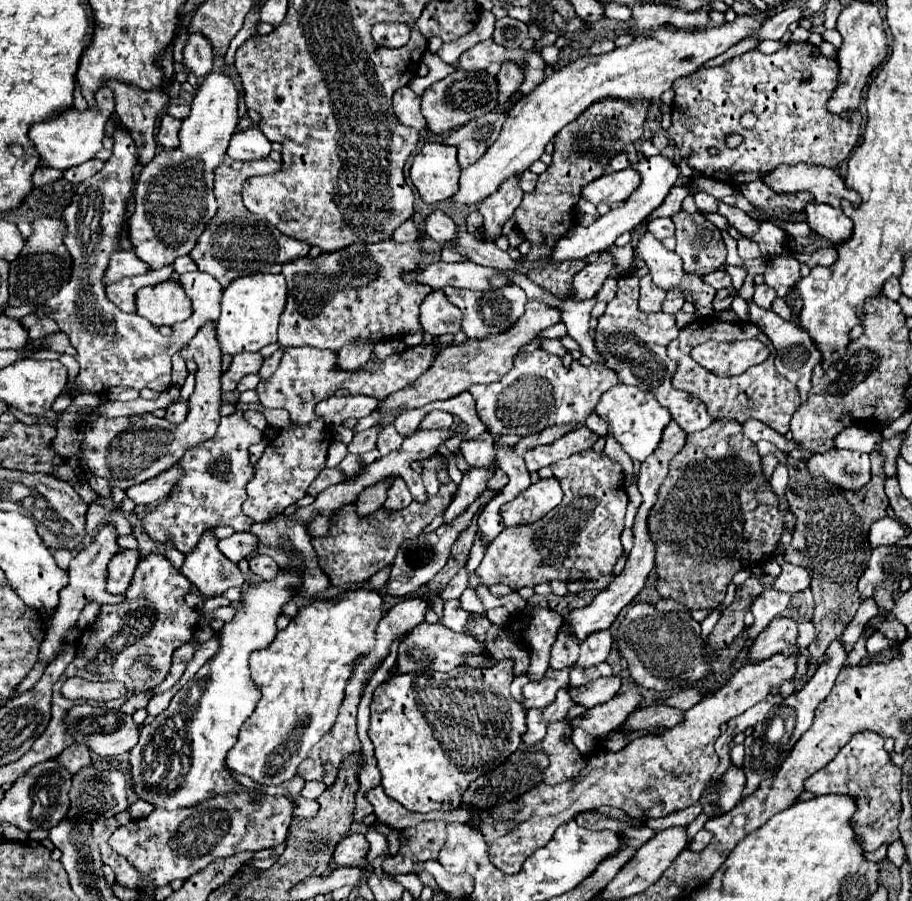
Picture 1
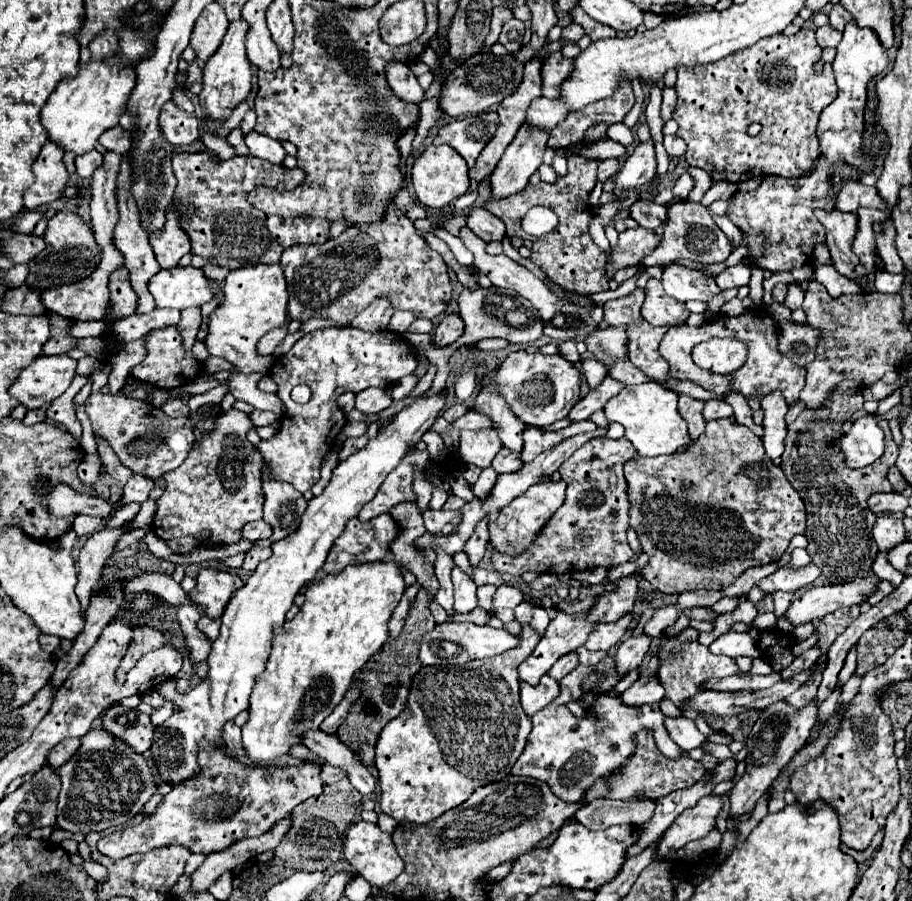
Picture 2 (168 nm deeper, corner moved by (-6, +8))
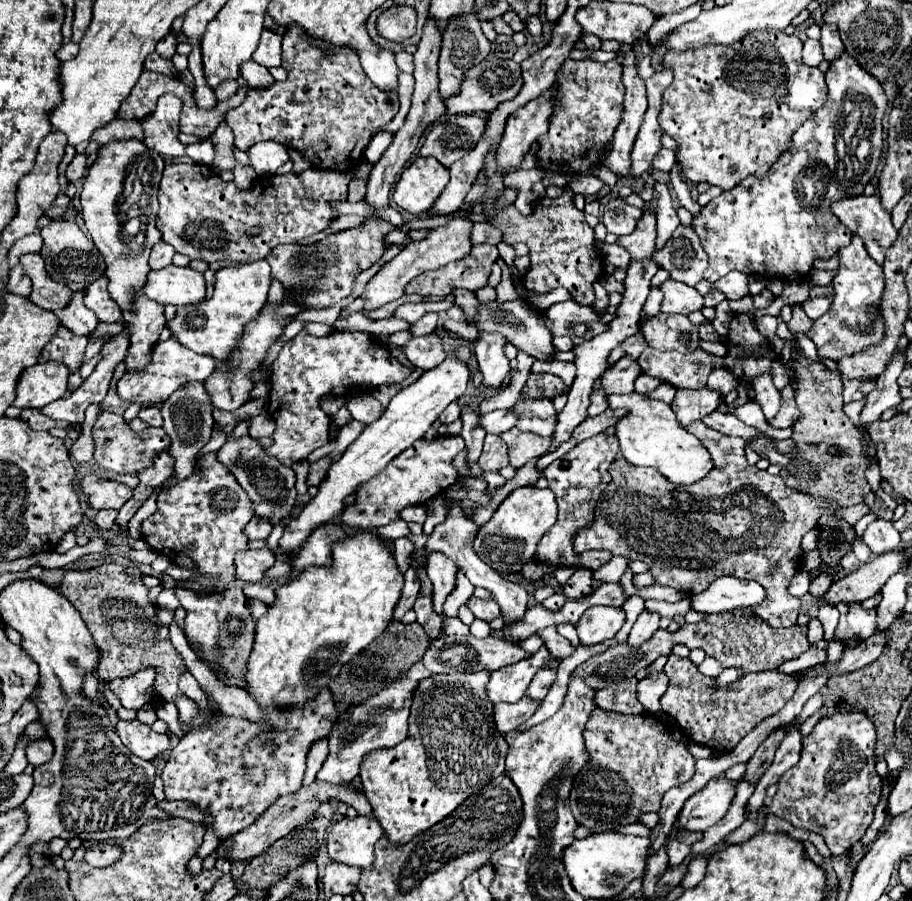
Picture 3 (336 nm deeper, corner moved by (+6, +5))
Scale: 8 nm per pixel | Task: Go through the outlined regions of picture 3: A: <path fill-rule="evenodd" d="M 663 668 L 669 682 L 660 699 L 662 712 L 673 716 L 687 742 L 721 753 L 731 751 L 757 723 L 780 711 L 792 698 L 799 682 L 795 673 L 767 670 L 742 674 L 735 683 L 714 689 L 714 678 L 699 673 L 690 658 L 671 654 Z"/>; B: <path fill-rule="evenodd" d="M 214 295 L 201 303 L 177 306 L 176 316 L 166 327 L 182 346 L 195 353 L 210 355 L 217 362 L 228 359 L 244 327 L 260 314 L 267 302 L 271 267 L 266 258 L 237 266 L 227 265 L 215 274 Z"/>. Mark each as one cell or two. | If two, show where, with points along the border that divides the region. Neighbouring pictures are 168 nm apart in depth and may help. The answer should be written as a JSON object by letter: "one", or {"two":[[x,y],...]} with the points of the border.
{"A":"one","B":"one"}

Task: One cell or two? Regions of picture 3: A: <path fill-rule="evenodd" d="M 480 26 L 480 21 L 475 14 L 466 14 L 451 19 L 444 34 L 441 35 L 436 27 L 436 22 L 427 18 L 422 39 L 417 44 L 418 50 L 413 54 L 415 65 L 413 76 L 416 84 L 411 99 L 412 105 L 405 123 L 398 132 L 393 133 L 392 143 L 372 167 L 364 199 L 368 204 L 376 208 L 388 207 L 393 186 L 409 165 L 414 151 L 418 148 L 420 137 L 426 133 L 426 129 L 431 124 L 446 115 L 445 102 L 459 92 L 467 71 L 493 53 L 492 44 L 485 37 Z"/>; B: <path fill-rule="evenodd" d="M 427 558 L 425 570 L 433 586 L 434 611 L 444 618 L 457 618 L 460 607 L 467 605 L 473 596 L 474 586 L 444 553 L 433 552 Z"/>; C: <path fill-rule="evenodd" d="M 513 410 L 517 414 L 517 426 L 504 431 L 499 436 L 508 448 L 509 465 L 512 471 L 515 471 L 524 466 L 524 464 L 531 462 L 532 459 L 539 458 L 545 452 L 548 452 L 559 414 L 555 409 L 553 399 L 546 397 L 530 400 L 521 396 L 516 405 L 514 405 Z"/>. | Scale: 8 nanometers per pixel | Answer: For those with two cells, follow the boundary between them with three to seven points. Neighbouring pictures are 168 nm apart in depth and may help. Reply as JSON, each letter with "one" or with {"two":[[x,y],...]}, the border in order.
{"A":{"two":[[442,35],[437,58],[437,77],[439,96],[445,101]]},"B":{"two":[[458,569],[454,585],[443,601],[441,614]]},"C":{"two":[[517,425],[521,430],[534,432],[550,438]]}}

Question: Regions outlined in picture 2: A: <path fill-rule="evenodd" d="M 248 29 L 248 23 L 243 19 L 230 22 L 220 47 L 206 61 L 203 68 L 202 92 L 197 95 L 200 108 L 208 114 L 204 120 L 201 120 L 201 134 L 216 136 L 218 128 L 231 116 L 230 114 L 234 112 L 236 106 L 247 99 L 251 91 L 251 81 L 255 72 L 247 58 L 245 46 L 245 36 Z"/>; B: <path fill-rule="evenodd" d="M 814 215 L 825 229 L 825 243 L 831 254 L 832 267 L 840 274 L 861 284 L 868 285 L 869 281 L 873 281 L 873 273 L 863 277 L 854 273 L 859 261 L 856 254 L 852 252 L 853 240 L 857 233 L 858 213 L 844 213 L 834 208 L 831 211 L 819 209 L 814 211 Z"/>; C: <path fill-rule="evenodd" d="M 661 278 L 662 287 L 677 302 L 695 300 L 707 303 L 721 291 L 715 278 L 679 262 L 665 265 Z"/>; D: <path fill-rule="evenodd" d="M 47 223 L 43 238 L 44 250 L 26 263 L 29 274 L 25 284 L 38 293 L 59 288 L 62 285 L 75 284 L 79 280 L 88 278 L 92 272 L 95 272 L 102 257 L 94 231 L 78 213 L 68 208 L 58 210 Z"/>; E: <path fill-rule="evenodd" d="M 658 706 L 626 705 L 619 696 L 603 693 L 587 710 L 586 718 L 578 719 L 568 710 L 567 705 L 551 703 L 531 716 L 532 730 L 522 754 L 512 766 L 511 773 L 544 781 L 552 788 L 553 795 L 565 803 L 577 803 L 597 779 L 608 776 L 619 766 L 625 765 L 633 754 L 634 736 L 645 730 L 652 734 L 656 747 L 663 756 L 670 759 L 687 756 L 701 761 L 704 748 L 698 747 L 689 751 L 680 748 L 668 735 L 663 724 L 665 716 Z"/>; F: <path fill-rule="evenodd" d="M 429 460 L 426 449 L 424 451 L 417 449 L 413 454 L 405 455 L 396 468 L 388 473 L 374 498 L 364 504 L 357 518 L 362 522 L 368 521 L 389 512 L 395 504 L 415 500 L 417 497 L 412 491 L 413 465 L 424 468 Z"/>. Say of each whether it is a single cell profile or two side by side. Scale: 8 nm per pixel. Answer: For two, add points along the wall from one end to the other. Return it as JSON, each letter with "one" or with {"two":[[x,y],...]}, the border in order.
{"A":"one","B":"one","C":"one","D":"one","E":"one","F":"one"}

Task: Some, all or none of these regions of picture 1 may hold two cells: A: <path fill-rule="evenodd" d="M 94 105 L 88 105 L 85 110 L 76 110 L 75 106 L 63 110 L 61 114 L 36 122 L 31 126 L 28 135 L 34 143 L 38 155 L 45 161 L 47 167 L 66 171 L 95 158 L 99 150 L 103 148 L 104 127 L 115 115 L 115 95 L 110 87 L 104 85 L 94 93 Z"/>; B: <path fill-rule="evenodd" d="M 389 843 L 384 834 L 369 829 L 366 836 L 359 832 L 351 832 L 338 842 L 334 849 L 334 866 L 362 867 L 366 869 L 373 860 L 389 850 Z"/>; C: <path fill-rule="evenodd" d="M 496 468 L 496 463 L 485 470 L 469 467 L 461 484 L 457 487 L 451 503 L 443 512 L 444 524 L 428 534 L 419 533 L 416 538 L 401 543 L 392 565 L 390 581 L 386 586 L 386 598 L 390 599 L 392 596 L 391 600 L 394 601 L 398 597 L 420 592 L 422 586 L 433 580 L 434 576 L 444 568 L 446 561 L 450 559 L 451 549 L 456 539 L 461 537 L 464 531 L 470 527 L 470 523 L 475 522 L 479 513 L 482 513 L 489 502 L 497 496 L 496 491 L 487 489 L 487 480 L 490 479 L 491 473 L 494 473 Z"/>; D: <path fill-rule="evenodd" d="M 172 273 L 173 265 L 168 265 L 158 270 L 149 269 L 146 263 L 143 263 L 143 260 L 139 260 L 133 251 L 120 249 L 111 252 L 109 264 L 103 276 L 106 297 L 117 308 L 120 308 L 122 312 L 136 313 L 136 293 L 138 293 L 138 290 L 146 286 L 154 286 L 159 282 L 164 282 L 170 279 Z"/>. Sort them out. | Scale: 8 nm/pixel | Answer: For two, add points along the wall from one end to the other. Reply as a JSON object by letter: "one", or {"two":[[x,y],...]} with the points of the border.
{"A":"one","B":{"two":[[366,836],[368,851],[364,856],[364,860],[367,865]]},"C":{"two":[[487,489],[461,513],[444,523]]},"D":{"two":[[149,271],[124,277],[105,286]]}}

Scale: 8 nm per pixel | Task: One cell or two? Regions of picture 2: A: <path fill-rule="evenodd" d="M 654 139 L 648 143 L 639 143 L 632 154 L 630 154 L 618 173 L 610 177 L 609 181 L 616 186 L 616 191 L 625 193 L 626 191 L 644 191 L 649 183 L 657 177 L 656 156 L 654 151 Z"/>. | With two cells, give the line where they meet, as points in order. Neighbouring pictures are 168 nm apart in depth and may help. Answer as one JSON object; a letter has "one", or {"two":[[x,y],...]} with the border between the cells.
{"A":"one"}

